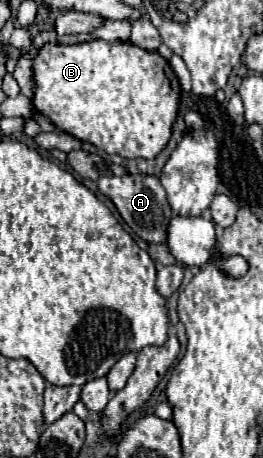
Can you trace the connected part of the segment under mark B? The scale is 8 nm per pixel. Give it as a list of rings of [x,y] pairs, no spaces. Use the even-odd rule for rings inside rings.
[[[90,40],[90,42],[82,42],[82,44],[72,44],[72,46],[62,46],[62,44],[46,44],[38,56],[34,58],[34,80],[36,80],[36,90],[34,90],[34,108],[44,114],[46,118],[50,118],[58,130],[82,140],[82,142],[90,142],[96,148],[106,150],[108,154],[120,154],[122,158],[154,158],[170,140],[170,130],[172,124],[176,120],[178,114],[178,104],[180,104],[180,82],[174,74],[174,70],[170,68],[168,60],[162,58],[158,52],[148,52],[144,48],[134,46],[132,42],[104,42],[104,40]]]

